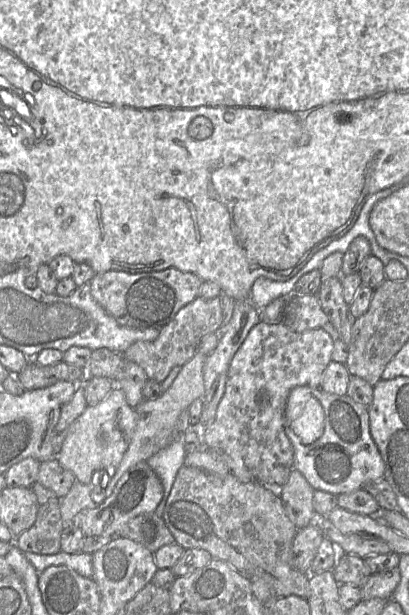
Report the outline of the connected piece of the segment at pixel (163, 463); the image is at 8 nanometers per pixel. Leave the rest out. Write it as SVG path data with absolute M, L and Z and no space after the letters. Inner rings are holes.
M180 434L170 445L147 460L148 465L159 477L163 487L163 497L155 514L162 517L164 507L180 468L184 465L187 451Z

